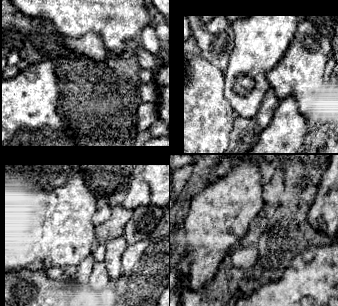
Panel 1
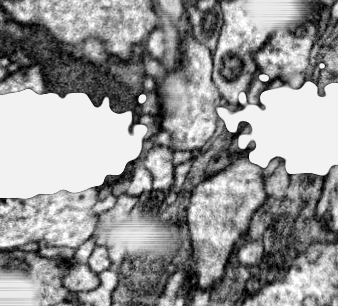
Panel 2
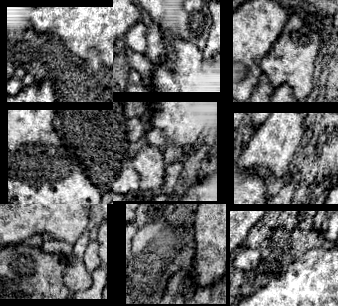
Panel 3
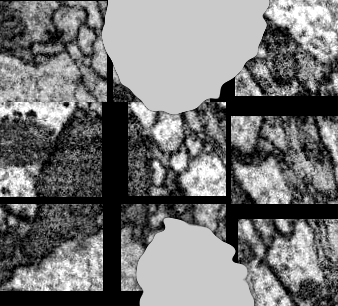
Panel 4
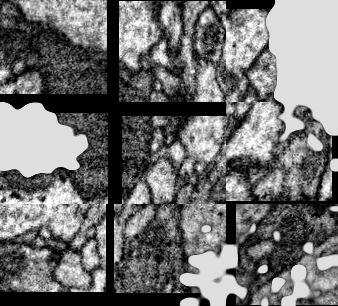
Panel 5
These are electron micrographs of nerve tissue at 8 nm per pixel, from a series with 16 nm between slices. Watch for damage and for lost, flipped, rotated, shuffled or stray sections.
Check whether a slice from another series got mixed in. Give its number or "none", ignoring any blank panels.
none

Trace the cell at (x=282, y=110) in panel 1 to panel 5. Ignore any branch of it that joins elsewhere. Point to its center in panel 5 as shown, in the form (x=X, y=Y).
(x=255, y=137)

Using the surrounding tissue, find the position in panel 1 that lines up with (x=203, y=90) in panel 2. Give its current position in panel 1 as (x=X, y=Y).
(x=215, y=103)

